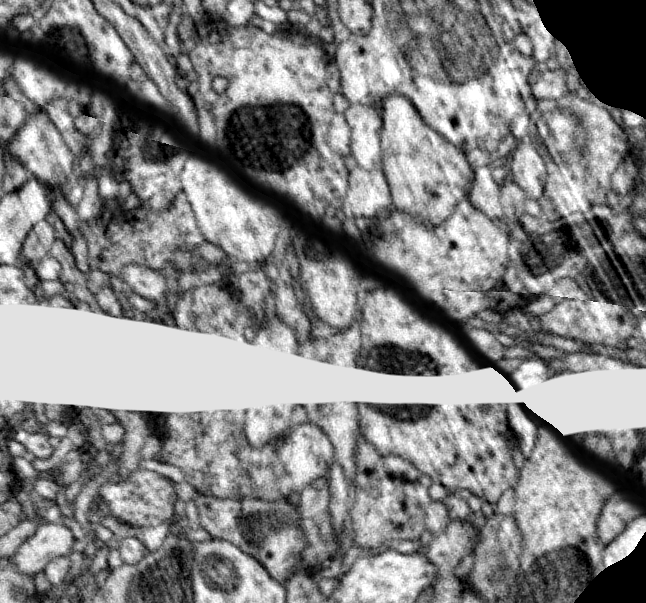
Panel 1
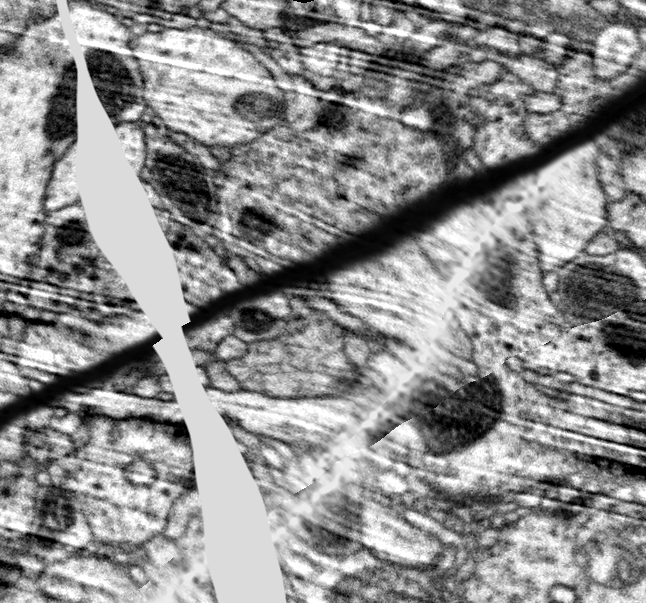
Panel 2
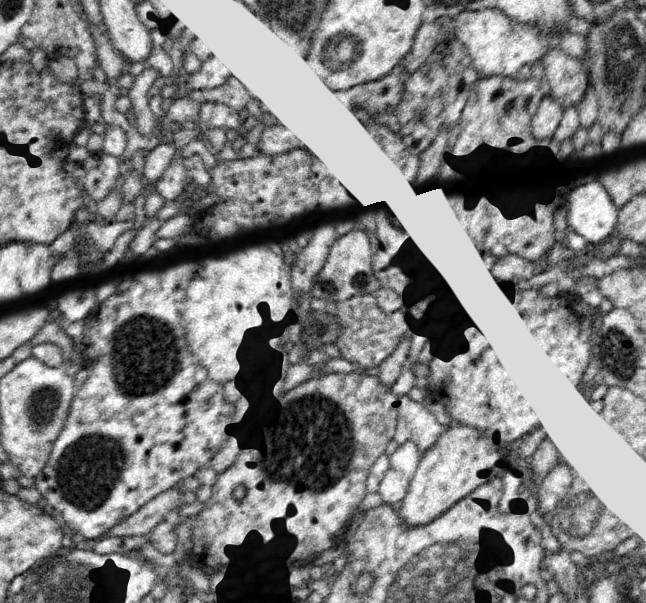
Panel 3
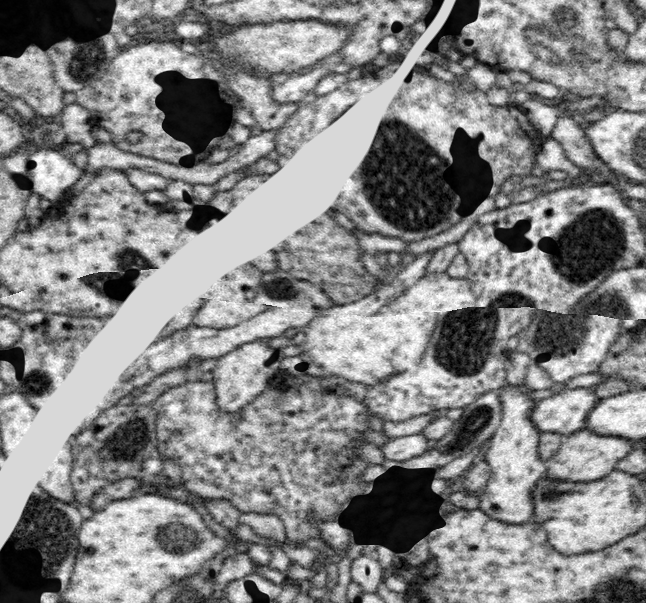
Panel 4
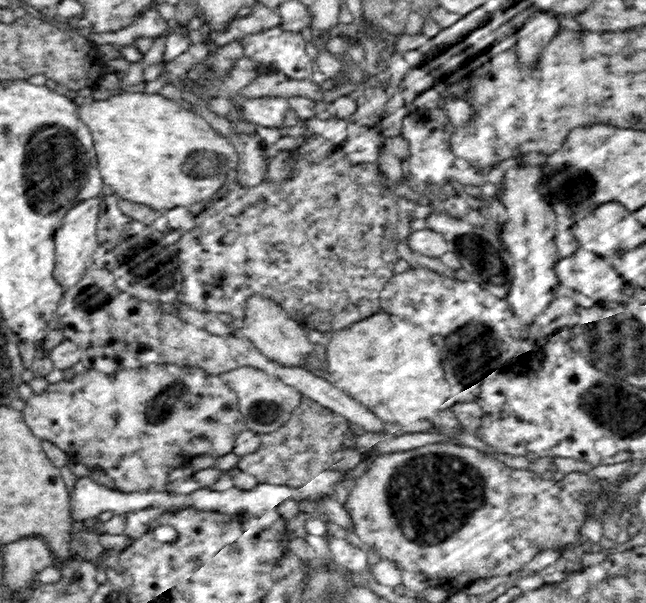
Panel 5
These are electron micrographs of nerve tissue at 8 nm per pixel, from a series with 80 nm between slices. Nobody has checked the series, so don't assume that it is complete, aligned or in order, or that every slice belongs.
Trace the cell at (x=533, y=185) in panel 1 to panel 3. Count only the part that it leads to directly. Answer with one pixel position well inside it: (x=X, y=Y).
(x=553, y=489)

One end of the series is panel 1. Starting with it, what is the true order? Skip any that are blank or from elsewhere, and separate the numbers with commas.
1, 3, 4, 5, 2

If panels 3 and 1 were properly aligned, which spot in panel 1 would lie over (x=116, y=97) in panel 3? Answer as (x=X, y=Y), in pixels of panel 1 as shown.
(x=35, y=493)

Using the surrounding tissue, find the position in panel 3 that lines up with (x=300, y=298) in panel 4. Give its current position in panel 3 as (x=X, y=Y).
(x=344, y=280)

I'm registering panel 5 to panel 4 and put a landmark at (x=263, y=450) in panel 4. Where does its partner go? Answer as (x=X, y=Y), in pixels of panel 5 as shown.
(x=284, y=248)

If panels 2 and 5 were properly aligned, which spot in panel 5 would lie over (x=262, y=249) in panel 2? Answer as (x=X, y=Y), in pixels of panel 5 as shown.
(x=229, y=298)

